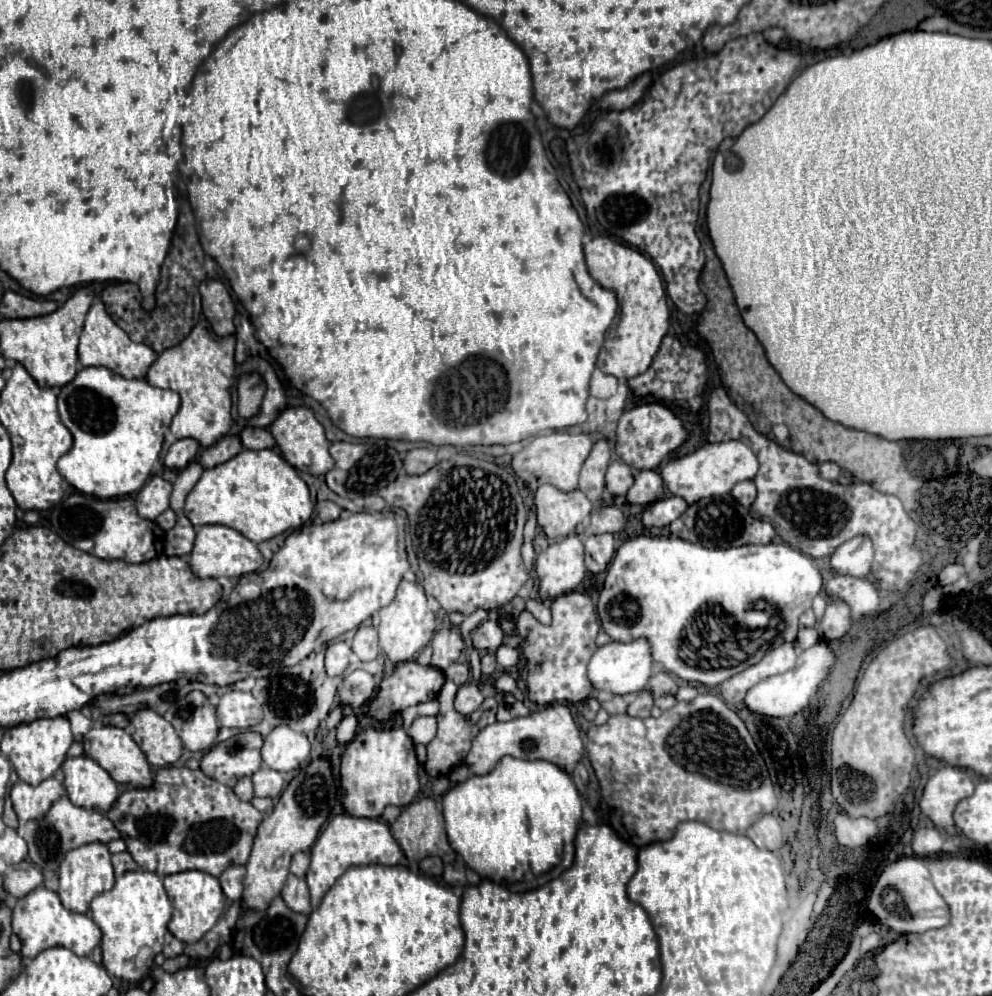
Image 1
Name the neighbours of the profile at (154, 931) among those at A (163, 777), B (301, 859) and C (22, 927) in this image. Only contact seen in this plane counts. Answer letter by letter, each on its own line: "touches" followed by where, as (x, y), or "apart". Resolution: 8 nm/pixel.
A: touches (150, 871)
B: apart
C: touches (98, 927)

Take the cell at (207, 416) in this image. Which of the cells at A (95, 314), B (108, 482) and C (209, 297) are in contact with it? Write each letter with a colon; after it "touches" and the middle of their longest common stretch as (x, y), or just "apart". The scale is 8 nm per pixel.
A: touches (150, 366)
B: touches (170, 389)
C: touches (209, 322)

